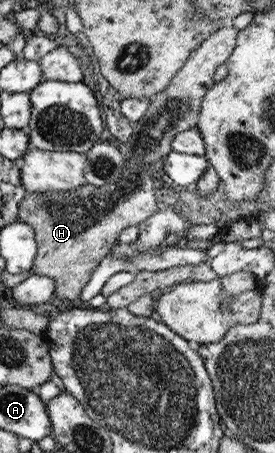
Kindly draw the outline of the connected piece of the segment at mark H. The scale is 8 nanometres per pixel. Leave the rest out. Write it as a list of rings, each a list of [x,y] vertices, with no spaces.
[[[227,23],[225,27],[217,28],[185,62],[179,73],[171,81],[167,90],[163,90],[150,100],[147,111],[139,122],[135,123],[133,134],[127,141],[131,157],[124,160],[124,172],[119,181],[108,183],[101,188],[93,187],[86,183],[78,189],[71,191],[56,191],[55,193],[31,193],[24,197],[18,205],[18,217],[33,227],[36,238],[36,257],[30,269],[35,275],[50,277],[54,281],[54,295],[57,299],[75,301],[83,293],[84,287],[93,275],[94,270],[100,265],[102,259],[116,245],[119,233],[131,225],[139,225],[157,210],[160,192],[157,180],[152,176],[154,171],[151,164],[159,159],[164,159],[172,150],[171,140],[178,133],[196,128],[200,107],[207,90],[214,84],[215,69],[221,63],[226,63],[236,46],[236,39],[240,30]]]

